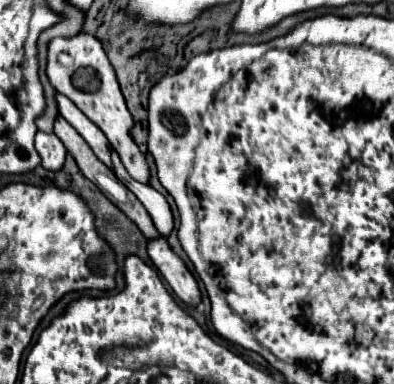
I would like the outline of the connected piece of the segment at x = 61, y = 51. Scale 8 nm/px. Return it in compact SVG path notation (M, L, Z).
M81 32L73 38L55 38L49 42L49 58L47 58L47 76L51 84L59 90L59 94L65 94L69 100L77 102L77 106L83 110L83 114L91 116L91 120L99 126L99 112L101 106L113 106L111 112L123 114L119 116L123 122L127 122L127 128L135 126L135 122L127 108L127 102L121 94L115 70L107 58L107 54L101 48L101 42L93 38L87 32Z

